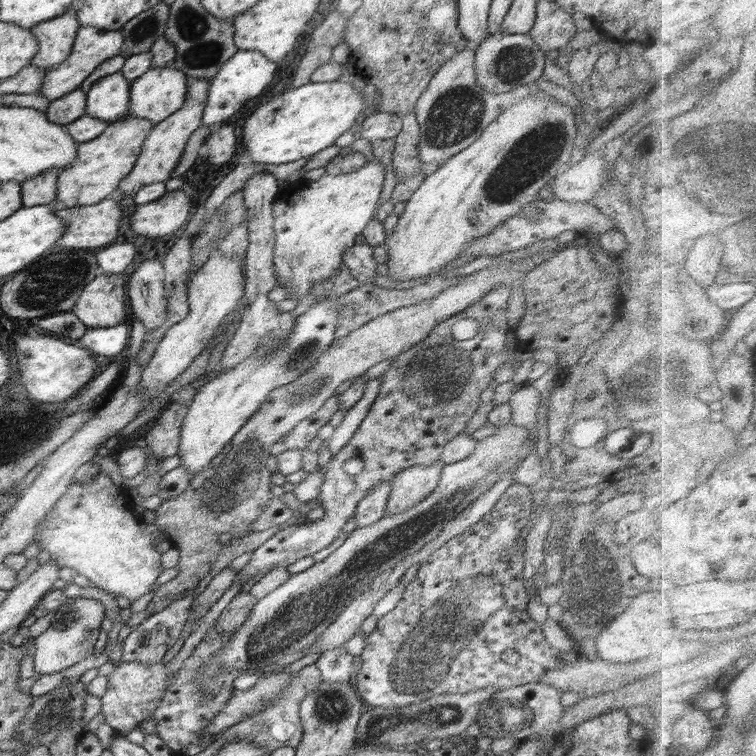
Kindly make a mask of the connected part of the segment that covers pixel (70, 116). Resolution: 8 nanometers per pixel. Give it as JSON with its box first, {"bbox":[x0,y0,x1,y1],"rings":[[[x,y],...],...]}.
{"bbox":[44,88,86,125],"rings":[[[78,88],[51,101],[44,113],[54,124],[67,125],[78,120],[86,115],[85,92]]]}

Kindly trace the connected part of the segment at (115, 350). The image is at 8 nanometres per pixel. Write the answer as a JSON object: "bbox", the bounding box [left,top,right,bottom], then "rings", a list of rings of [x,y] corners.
{"bbox":[78,323,129,356],"rings":[[[127,323],[106,328],[89,328],[78,340],[79,344],[93,354],[116,356],[129,344]]]}

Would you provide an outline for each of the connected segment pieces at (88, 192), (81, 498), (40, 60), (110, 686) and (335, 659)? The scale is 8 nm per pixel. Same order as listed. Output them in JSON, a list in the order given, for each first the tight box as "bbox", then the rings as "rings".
[{"bbox":[50,116,154,211],"rings":[[[124,116],[109,123],[98,138],[78,143],[76,158],[58,174],[57,193],[50,206],[59,211],[98,204],[105,198],[116,196],[119,183],[134,170],[142,143],[154,125],[145,118]]]},{"bbox":[33,472,169,602],"rings":[[[98,472],[91,478],[92,484],[88,485],[80,485],[80,481],[72,480],[67,491],[38,526],[33,542],[38,544],[41,552],[49,553],[49,559],[55,560],[60,569],[73,568],[106,593],[116,597],[125,596],[134,602],[156,589],[154,582],[163,568],[160,561],[162,552],[155,549],[155,542],[158,539],[169,539],[168,533],[150,527],[144,524],[141,518],[136,517],[133,514],[133,493],[126,491],[124,486],[116,486],[107,473]]]},{"bbox":[29,8,80,70],"rings":[[[70,8],[62,16],[35,24],[34,27],[29,29],[34,34],[34,37],[38,39],[38,50],[31,60],[32,65],[46,70],[56,67],[63,60],[66,60],[72,50],[72,46],[74,46],[74,40],[76,40],[77,32],[80,28],[76,13],[77,11],[74,8]]]},{"bbox":[100,662,174,735],"rings":[[[119,662],[113,673],[110,673],[106,691],[101,697],[100,712],[104,715],[105,723],[117,734],[126,735],[158,708],[165,691],[174,682],[171,677],[170,663],[138,664],[138,662]]]},{"bbox":[315,646,354,682],"rings":[[[337,646],[323,651],[315,666],[321,673],[322,681],[353,682],[354,657],[343,646]]]}]

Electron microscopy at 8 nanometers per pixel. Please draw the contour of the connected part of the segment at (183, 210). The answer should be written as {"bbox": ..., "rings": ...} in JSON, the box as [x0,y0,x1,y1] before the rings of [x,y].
{"bbox":[130,189,192,238],"rings":[[[182,189],[166,191],[164,196],[148,204],[136,205],[130,216],[130,230],[158,238],[183,228],[192,216],[192,198]]]}

